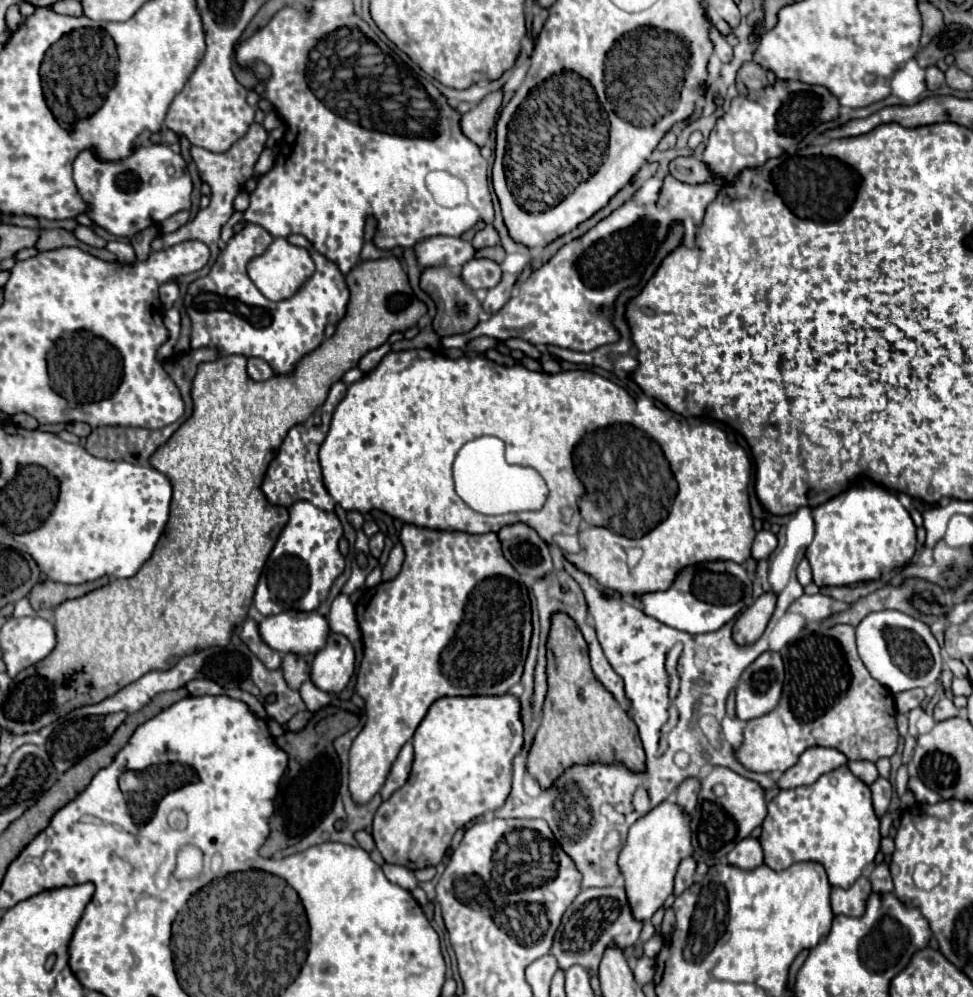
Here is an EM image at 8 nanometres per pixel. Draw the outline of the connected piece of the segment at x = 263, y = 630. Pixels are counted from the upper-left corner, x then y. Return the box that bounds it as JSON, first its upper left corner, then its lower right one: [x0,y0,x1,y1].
[258,611,330,653]

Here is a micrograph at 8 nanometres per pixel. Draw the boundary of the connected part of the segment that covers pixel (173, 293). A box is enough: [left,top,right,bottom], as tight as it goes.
[159,282,180,309]

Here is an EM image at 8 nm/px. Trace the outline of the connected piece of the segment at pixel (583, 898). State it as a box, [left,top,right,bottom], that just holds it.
[550,883,642,973]

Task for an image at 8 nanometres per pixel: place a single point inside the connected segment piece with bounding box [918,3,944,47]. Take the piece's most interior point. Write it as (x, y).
(932, 17)

